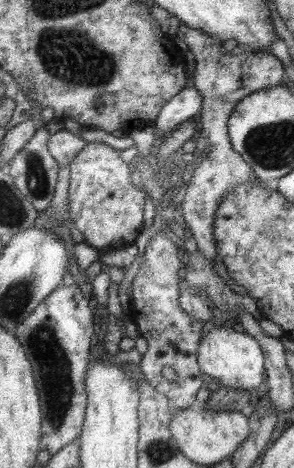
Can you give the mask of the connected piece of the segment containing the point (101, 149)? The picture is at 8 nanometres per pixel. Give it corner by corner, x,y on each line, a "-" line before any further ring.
100,141
86,142
69,167
68,213
73,226
82,233
84,243
100,254
134,243
142,229
144,193
130,185
128,165
118,153

